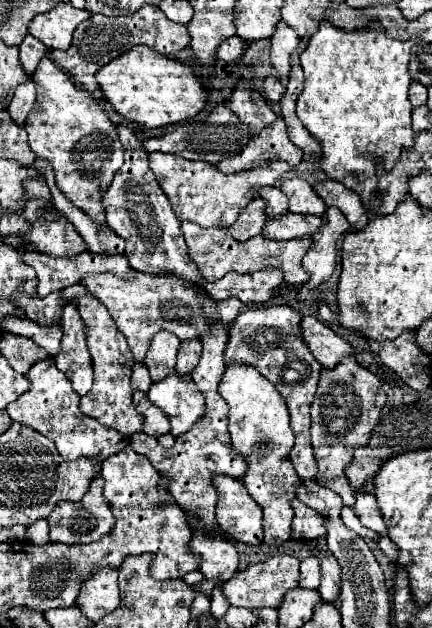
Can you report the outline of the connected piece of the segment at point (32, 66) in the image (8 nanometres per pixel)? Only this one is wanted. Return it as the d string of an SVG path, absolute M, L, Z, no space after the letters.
M26 34L24 42L20 44L20 60L24 64L24 70L28 70L28 74L32 74L36 70L38 62L46 54L46 50L48 48L38 38L34 38L32 34Z

